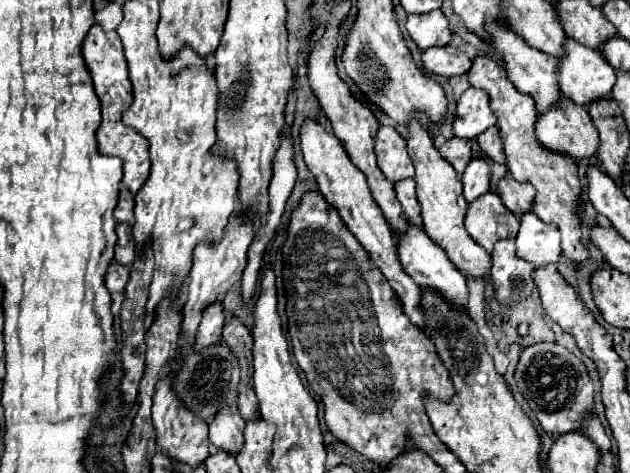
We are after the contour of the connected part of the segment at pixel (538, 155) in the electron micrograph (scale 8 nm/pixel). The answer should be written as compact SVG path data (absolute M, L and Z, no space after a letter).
M487 57L473 59L473 67L467 73L473 87L487 89L491 95L491 109L497 115L499 131L505 145L507 155L507 167L511 175L521 183L531 183L537 189L533 213L543 223L553 223L561 231L561 247L563 255L575 263L585 263L589 259L587 245L581 237L581 181L577 175L577 165L571 157L551 153L549 149L541 147L541 143L535 137L535 123L537 123L537 109L533 99L529 95L523 95L515 89L515 85L507 79L507 73L503 67L499 67L495 61Z

